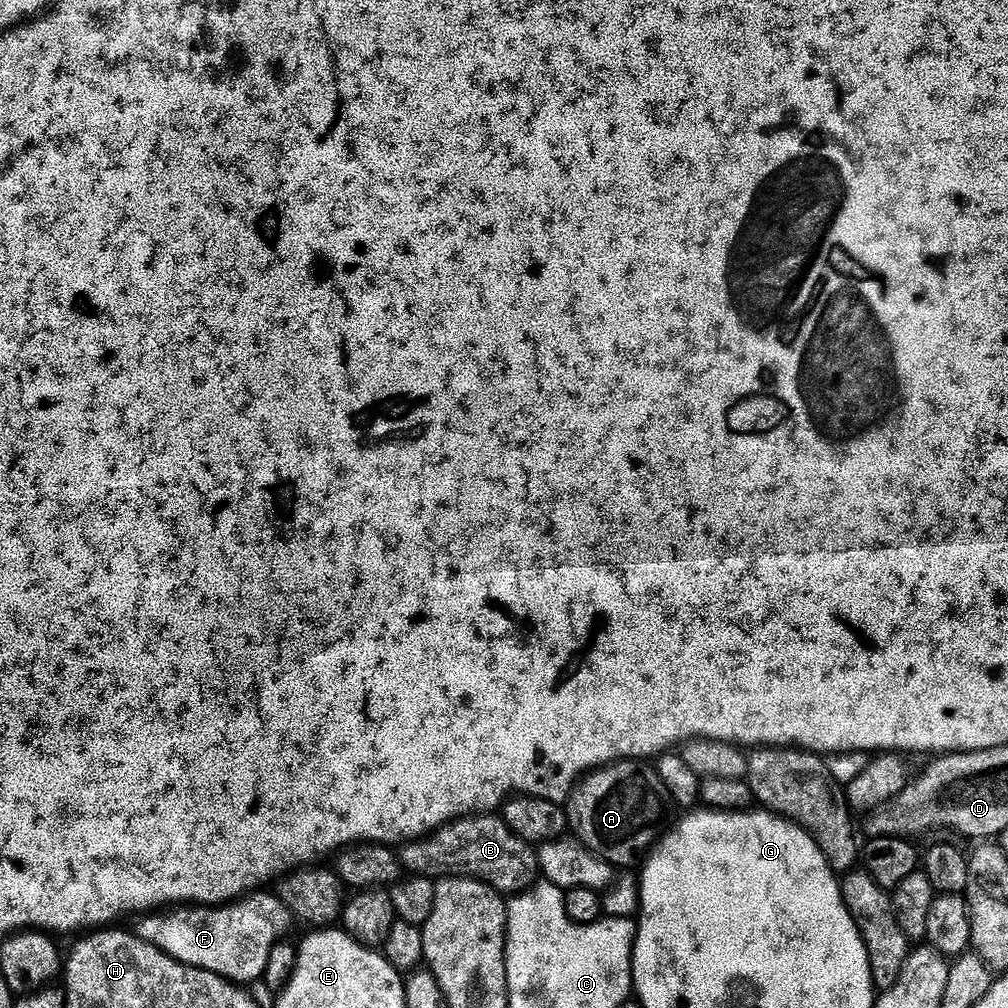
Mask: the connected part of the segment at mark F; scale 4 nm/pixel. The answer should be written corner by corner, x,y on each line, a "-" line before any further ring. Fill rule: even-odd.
257,890
235,902
219,906
207,904
176,906
171,910
156,910
151,914
141,915
139,918
141,918
140,925
135,925
134,931
146,942
150,942
150,946
158,946
158,950
170,954
170,958
186,966
210,970
241,986
248,986
251,980
252,984
265,975
271,951
285,935
283,934
284,927
287,926
288,920
290,921
290,913
279,895
272,893
271,896
268,890

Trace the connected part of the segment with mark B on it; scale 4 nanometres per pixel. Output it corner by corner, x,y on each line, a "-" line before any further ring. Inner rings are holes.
473,814
453,820
427,836
409,839
398,855
409,873
433,878
471,876
491,884
501,894
526,892
541,875
537,849
513,834
507,822
496,814

